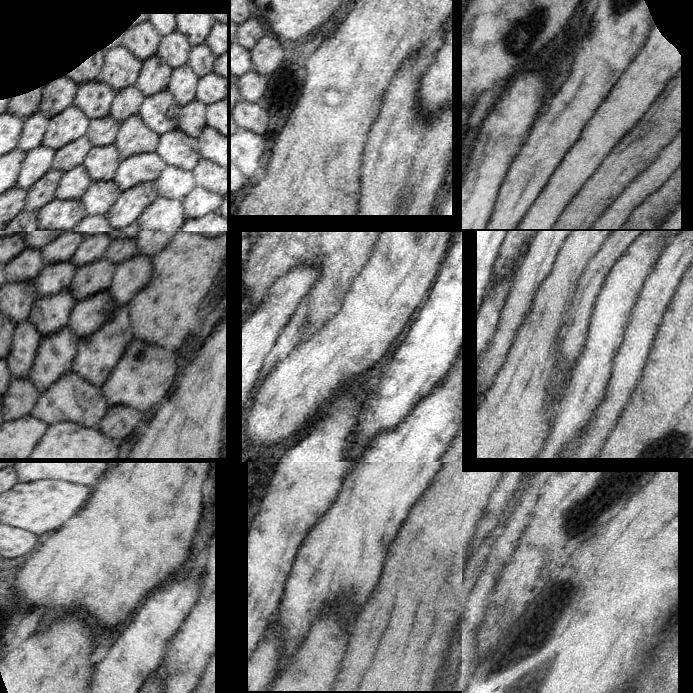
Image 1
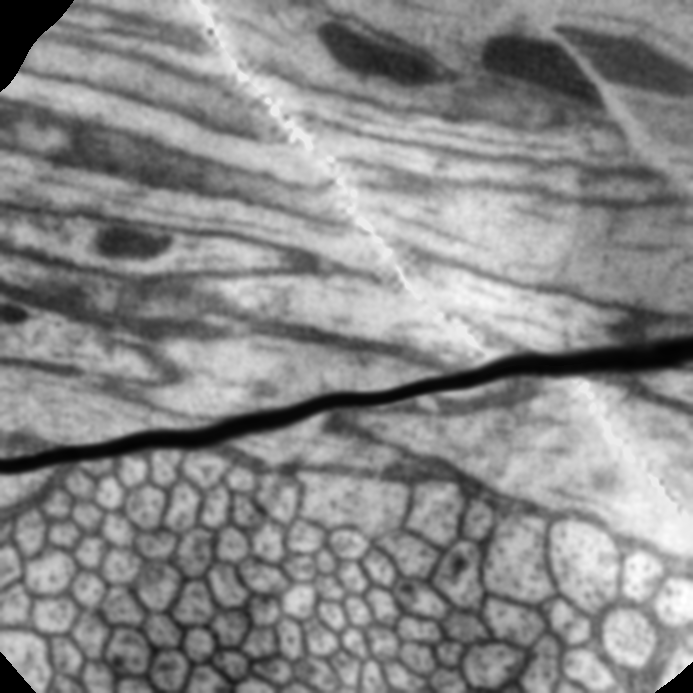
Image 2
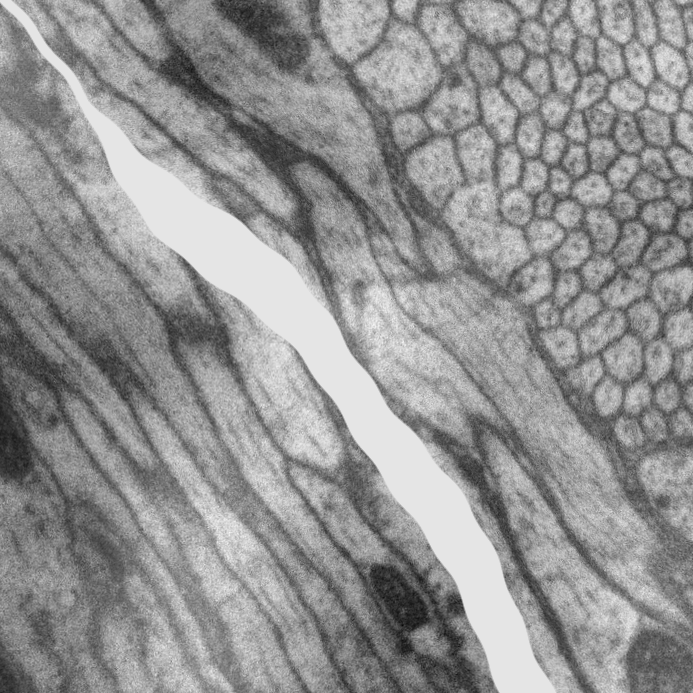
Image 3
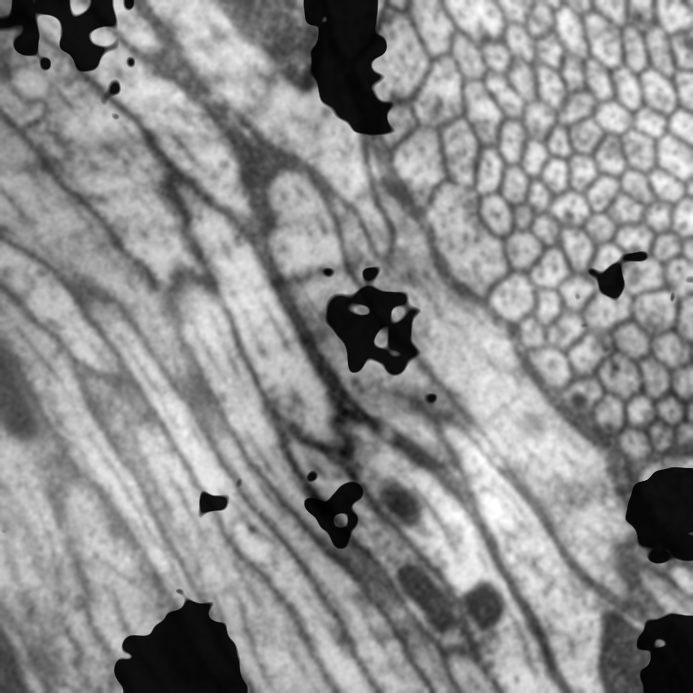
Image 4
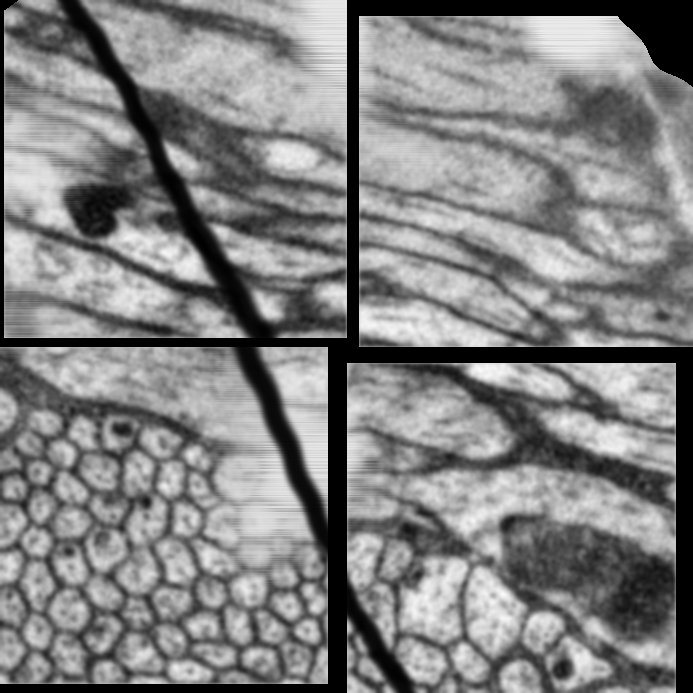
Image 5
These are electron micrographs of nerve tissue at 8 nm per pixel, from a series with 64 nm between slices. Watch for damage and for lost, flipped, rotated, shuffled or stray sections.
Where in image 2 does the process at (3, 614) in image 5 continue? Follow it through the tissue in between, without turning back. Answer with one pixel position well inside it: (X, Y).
(64, 658)

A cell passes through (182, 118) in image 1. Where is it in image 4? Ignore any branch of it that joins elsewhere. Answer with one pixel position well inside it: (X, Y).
(633, 339)

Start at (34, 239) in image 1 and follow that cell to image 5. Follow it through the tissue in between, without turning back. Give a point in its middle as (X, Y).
(270, 632)

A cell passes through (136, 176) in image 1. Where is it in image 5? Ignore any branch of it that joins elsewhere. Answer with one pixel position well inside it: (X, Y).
(174, 559)

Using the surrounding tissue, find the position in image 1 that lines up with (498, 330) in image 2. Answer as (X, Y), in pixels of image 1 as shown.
(349, 499)

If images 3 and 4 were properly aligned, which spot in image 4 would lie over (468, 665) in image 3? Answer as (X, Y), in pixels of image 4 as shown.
(495, 665)

